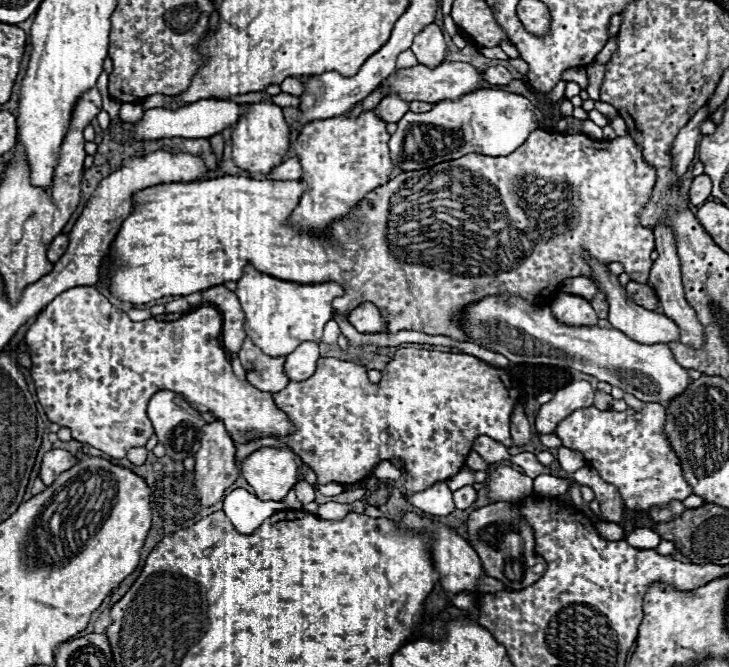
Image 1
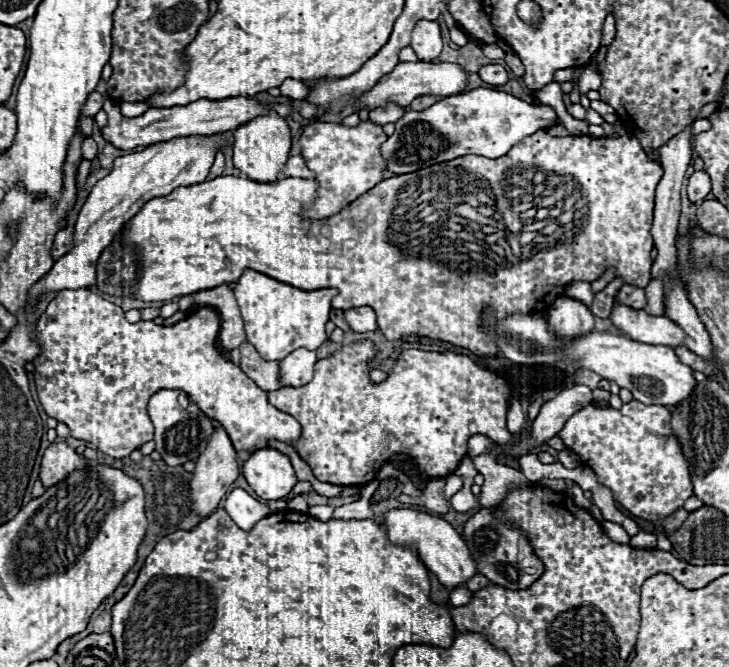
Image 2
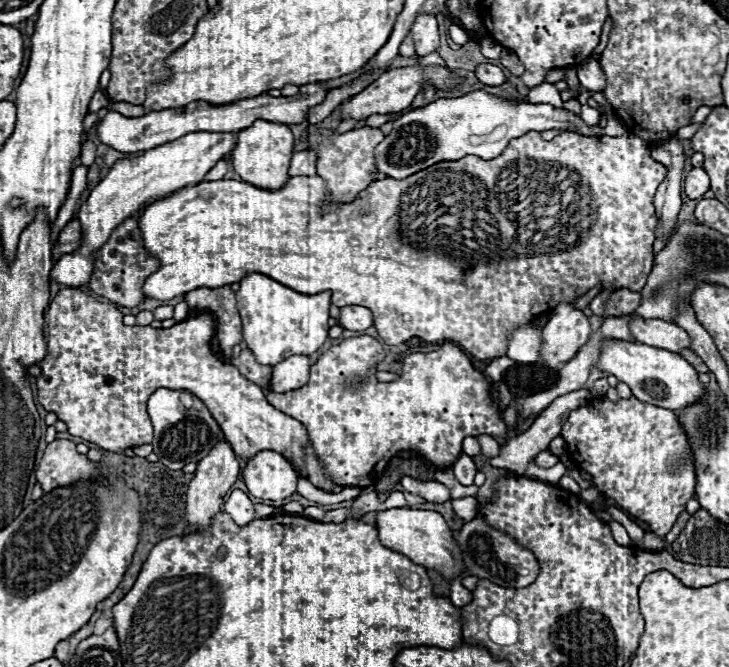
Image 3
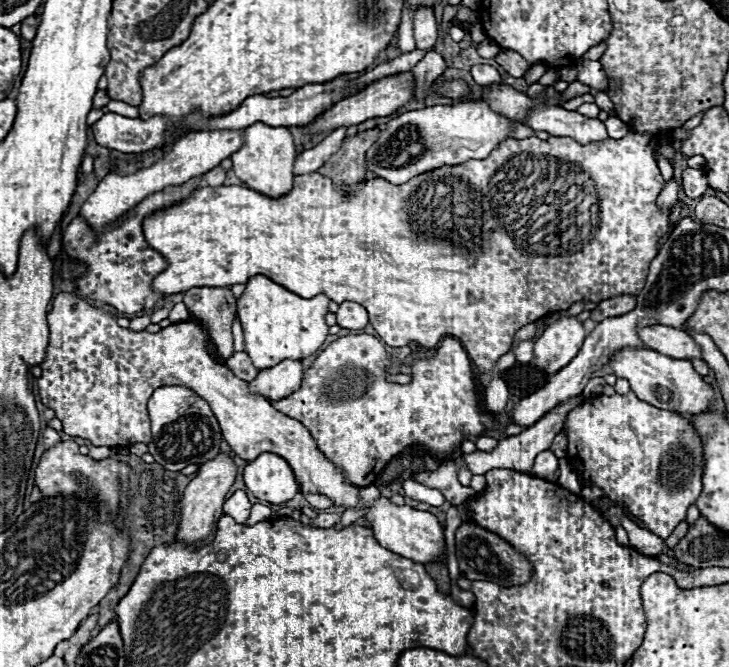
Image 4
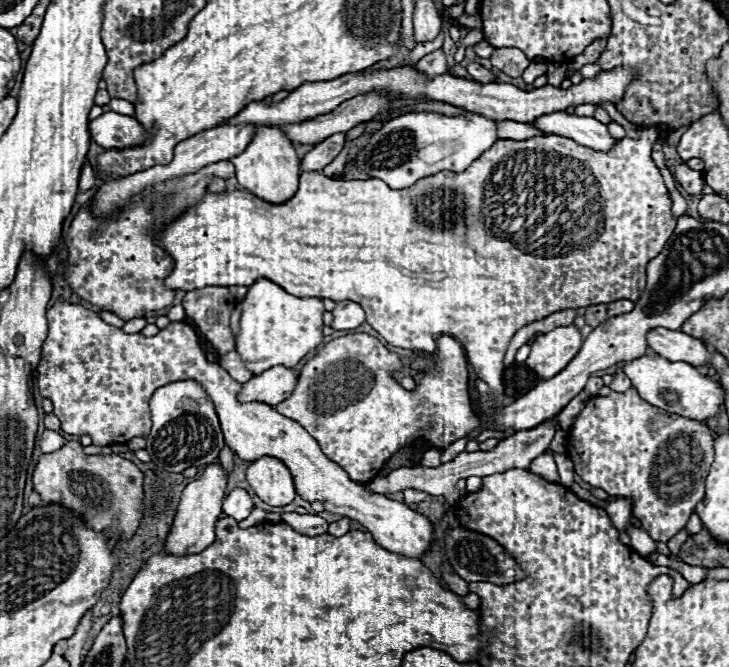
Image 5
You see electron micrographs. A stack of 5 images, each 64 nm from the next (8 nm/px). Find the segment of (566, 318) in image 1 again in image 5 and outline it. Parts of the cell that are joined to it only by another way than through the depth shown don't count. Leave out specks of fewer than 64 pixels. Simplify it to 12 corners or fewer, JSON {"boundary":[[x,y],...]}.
{"boundary":[[558,326],[534,340],[526,364],[552,378],[576,356],[582,334]]}

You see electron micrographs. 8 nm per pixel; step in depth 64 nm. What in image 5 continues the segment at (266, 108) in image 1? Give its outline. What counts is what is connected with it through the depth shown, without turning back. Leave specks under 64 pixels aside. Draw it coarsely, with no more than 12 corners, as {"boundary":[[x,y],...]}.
{"boundary":[[258,126],[230,162],[262,200],[296,194],[300,158],[278,128]]}

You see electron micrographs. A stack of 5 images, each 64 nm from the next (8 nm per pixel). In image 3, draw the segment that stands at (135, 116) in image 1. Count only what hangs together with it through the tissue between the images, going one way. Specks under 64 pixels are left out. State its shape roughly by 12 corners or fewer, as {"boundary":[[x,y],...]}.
{"boundary":[[112,102],[110,108],[124,116],[142,116],[144,106]]}

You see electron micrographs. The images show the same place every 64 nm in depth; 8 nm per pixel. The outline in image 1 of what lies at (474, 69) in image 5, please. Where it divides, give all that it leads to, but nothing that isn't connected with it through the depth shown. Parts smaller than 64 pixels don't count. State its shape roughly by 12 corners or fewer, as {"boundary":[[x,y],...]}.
{"boundary":[[504,66],[484,70],[484,78],[496,86],[514,80]]}

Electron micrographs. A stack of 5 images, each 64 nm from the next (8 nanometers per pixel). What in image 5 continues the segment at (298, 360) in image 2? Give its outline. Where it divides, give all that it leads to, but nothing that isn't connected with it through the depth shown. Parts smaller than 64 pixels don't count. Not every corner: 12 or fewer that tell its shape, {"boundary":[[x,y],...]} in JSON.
{"boundary":[[268,368],[242,386],[242,402],[276,406],[292,394],[294,368]]}

